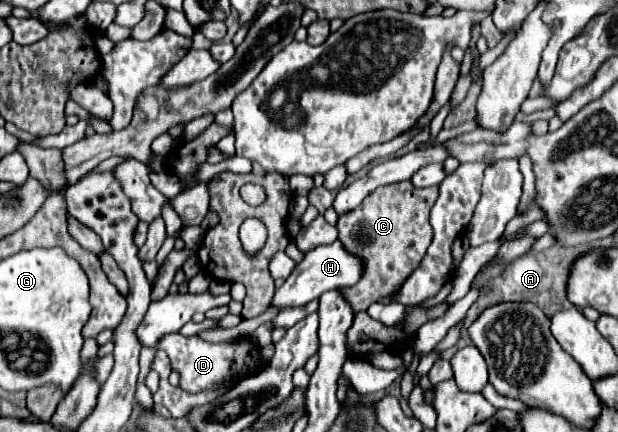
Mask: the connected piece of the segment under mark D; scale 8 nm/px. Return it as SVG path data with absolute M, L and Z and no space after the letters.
M176 332L176 334L168 334L168 338L164 338L164 342L160 342L158 348L162 348L170 356L172 370L180 374L180 388L186 392L200 392L208 386L218 386L228 378L252 374L262 368L260 350L252 344L252 340L246 338L224 342L224 344L208 344L200 336L186 338L180 332Z

